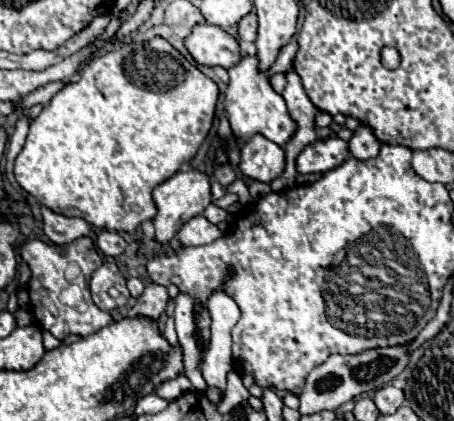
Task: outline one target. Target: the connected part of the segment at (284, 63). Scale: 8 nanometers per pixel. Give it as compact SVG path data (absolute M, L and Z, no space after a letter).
M291 40L291 42L279 52L279 56L277 56L277 60L275 60L275 64L273 64L271 70L291 70L291 68L293 68L293 60L295 60L297 50L299 50L297 42Z

